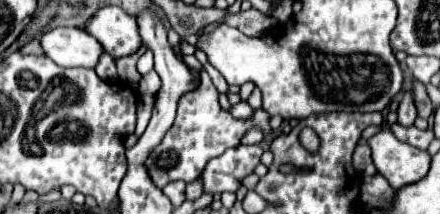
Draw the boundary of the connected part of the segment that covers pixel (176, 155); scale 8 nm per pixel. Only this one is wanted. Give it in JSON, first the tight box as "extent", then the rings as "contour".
{"extent":[146,70,272,188],"contour":[[[206,70],[200,72],[200,86],[198,92],[192,92],[190,96],[182,96],[178,102],[178,114],[162,142],[148,154],[146,158],[146,170],[150,172],[150,180],[164,188],[166,184],[174,180],[192,182],[202,174],[202,168],[208,164],[208,160],[220,156],[226,148],[238,146],[244,132],[252,126],[264,128],[264,136],[272,132],[269,125],[270,116],[264,110],[254,112],[250,120],[236,120],[230,112],[224,112],[218,104],[218,90],[212,84]]]}

